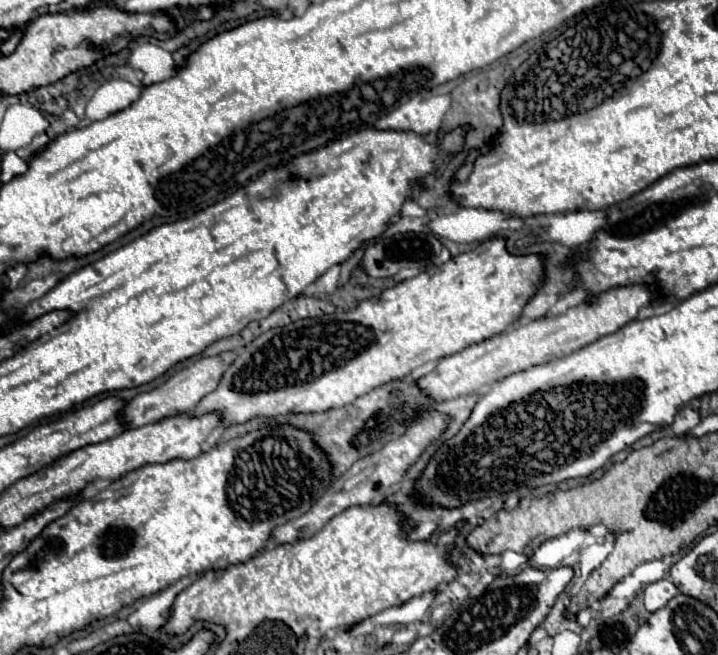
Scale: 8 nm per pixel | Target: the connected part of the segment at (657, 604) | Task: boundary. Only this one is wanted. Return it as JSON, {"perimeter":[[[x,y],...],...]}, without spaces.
{"perimeter":[[[659,580],[653,582],[645,588],[645,608],[649,612],[655,612],[659,608],[663,608],[671,598],[675,598],[679,594],[679,590],[675,588],[675,584],[671,580]]]}

